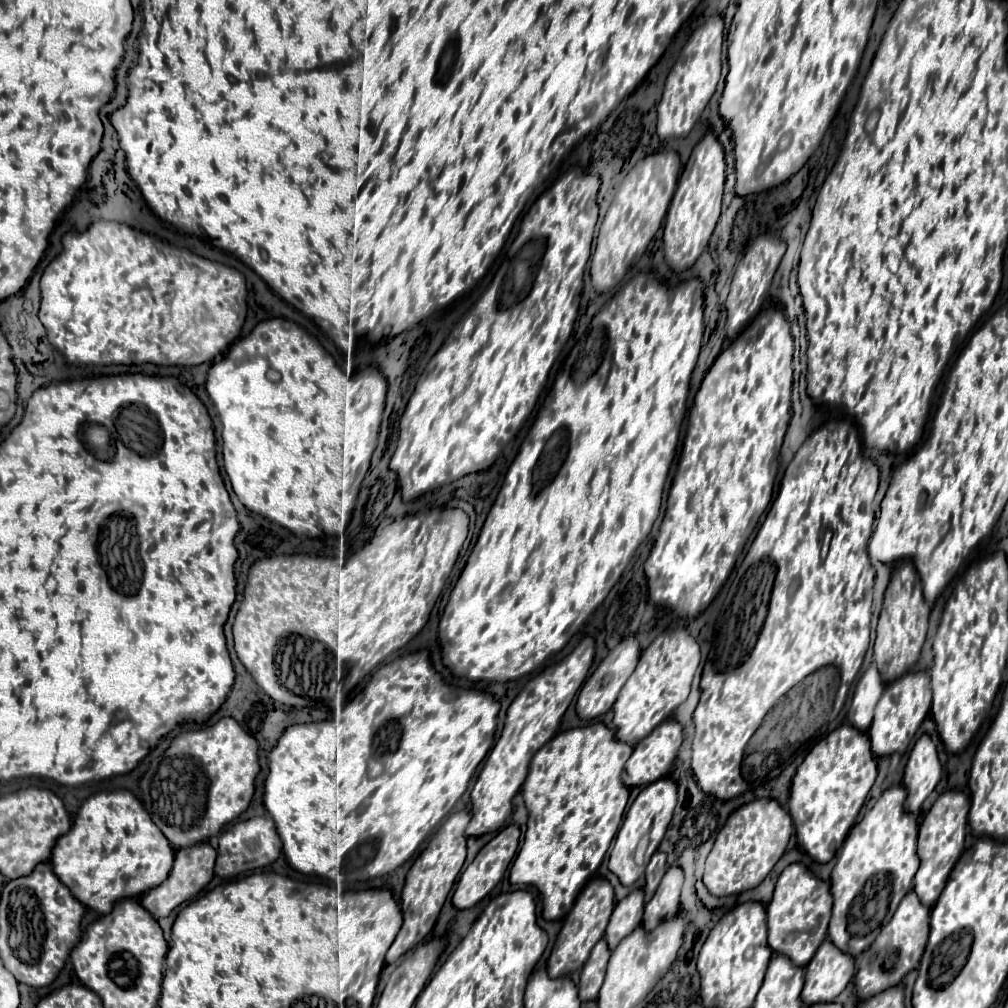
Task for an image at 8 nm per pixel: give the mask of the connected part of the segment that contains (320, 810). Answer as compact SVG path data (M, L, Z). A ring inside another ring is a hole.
M415 652L409 656L401 656L401 658L393 660L391 664L381 666L371 676L365 690L347 704L347 722L345 720L337 722L337 718L335 718L335 720L325 720L325 722L289 726L283 732L283 736L279 738L277 746L269 752L269 776L265 780L265 796L263 796L263 804L275 822L277 834L283 840L283 854L287 856L289 864L293 862L293 868L301 874L309 874L309 876L315 874L315 876L321 876L327 880L335 880L341 876L345 882L371 880L371 878L379 878L379 876L385 876L389 872L397 870L417 852L417 848L425 842L425 838L433 832L433 828L449 814L449 810L467 790L477 766L487 756L487 752L493 748L495 726L497 726L495 718L497 718L498 712L499 702L491 694L445 684L443 678L433 670L433 666L429 662L429 654Z

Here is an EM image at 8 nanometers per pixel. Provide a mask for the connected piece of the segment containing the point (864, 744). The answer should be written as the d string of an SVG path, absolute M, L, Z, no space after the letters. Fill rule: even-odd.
M843 724L813 746L797 768L789 796L789 814L797 830L799 846L819 864L827 864L843 846L857 814L877 778L877 760L867 734Z

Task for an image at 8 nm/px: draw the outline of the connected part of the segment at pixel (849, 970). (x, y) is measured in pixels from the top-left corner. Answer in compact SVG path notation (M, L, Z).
M825 940L805 966L805 986L801 992L803 1004L813 1006L819 1002L833 1002L851 982L853 974L855 960L839 952L831 940Z

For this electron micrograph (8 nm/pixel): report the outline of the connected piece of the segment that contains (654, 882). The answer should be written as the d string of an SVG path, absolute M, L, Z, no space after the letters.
M655 852L655 856L647 864L647 870L645 870L645 880L647 880L647 884L645 884L645 902L649 902L653 898L663 874L667 872L665 858L667 858L667 854Z

